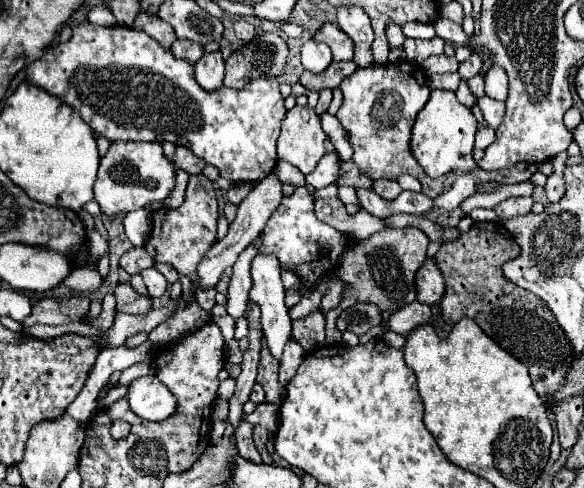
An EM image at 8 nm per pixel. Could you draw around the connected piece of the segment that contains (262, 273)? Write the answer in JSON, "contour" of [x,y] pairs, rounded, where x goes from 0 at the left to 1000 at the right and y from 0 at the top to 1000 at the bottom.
{"contour":[[[440,523],[433,531],[430,543],[430,568],[433,568],[433,588],[426,596],[426,625],[443,625],[447,633],[447,670],[457,695],[457,707],[467,723],[471,736],[481,736],[485,727],[485,707],[495,695],[498,682],[498,650],[491,641],[488,629],[488,592],[485,592],[485,576],[481,576],[481,543],[474,535],[474,527],[467,523]]]}

